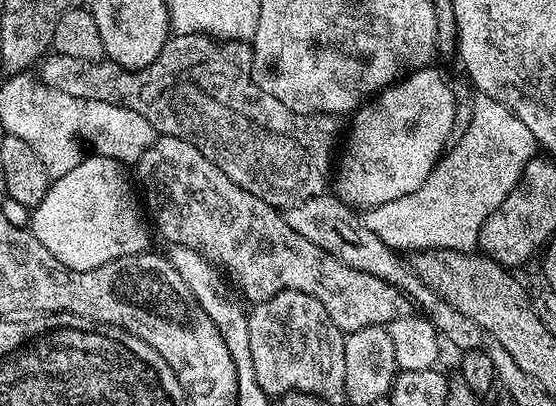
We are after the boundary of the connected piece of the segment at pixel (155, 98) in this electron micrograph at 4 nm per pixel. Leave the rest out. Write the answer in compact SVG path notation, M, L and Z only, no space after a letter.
M203 32L183 34L182 36L173 34L170 35L169 40L163 46L159 58L155 58L155 62L151 62L151 66L146 68L124 68L108 58L87 62L87 58L67 58L67 54L49 54L40 61L41 73L39 73L39 79L48 88L71 94L71 98L90 100L91 102L107 102L111 106L123 106L127 110L135 110L135 114L143 114L143 118L147 118L147 122L151 122L154 133L171 138L183 138L187 142L191 142L191 146L195 146L208 160L215 162L215 166L219 166L219 170L223 170L223 174L227 174L227 178L231 178L231 182L235 182L235 186L243 186L243 190L255 194L255 198L263 198L263 202L267 202L271 207L284 210L291 204L298 204L307 198L315 198L326 191L325 183L328 180L330 183L331 169L335 164L333 147L337 144L338 117L328 112L314 112L312 114L293 112L275 98L271 98L271 94L259 90L259 86L255 86L253 81L252 59L252 47L243 40L219 40Z

